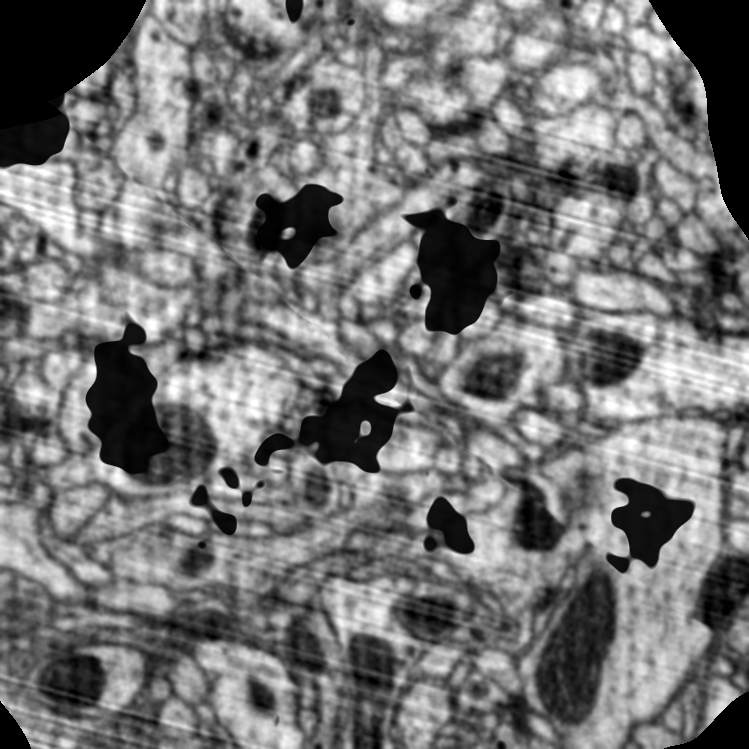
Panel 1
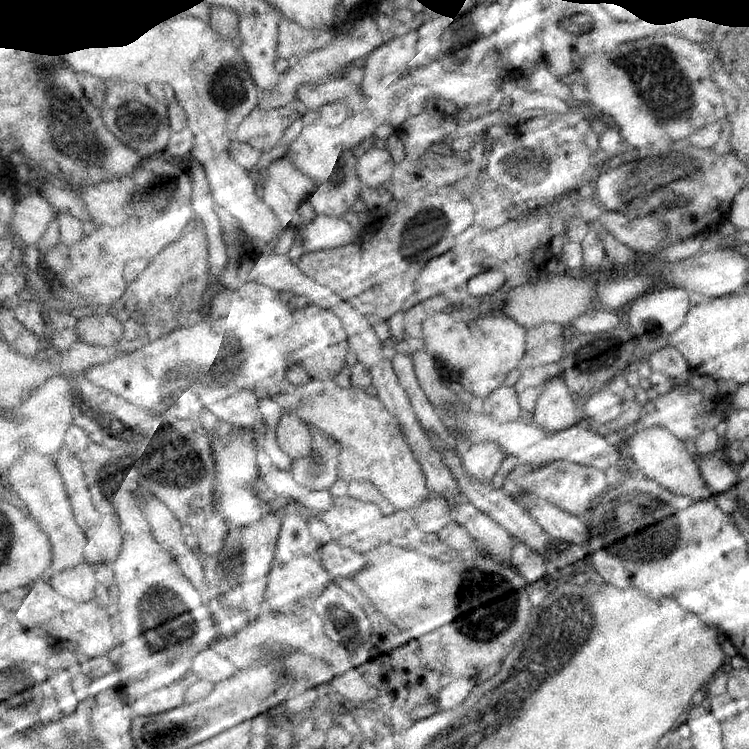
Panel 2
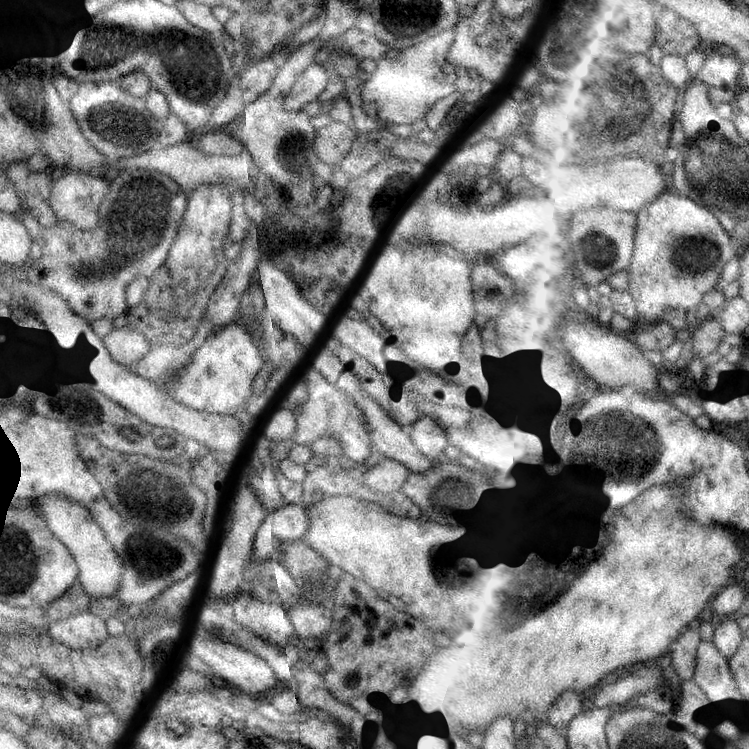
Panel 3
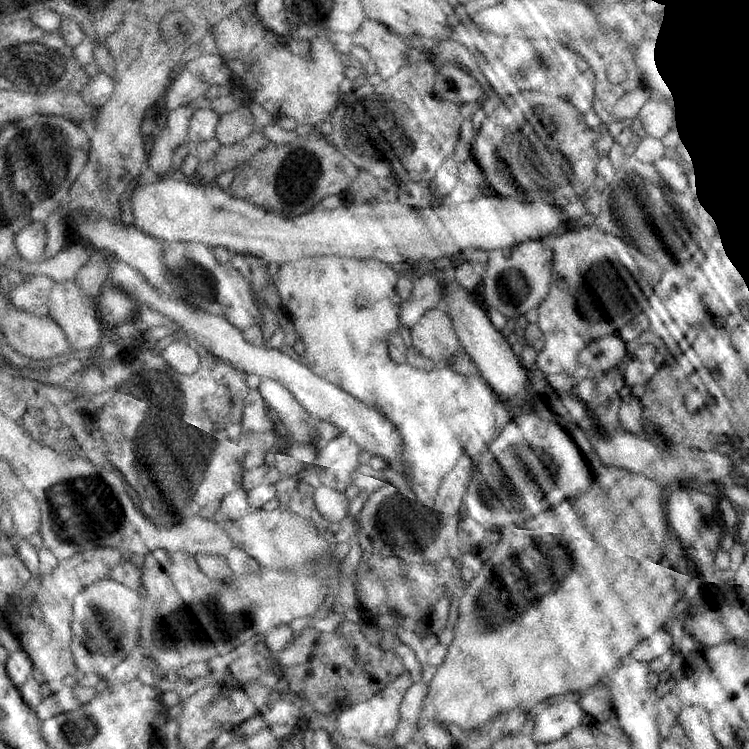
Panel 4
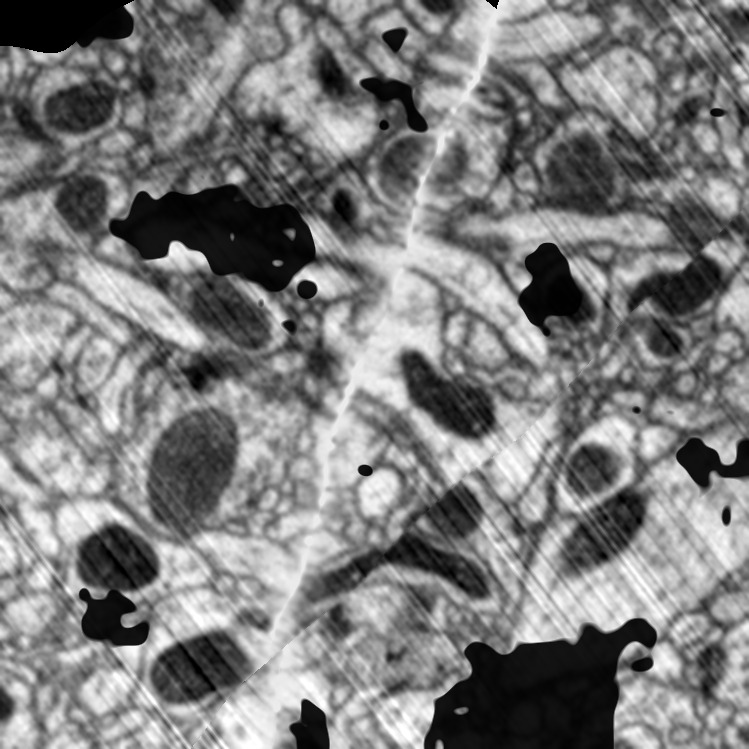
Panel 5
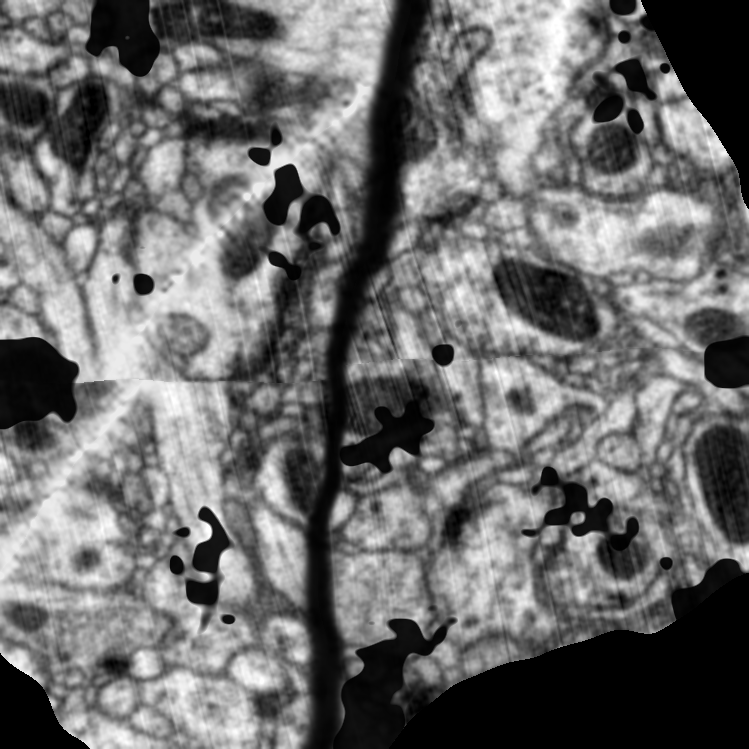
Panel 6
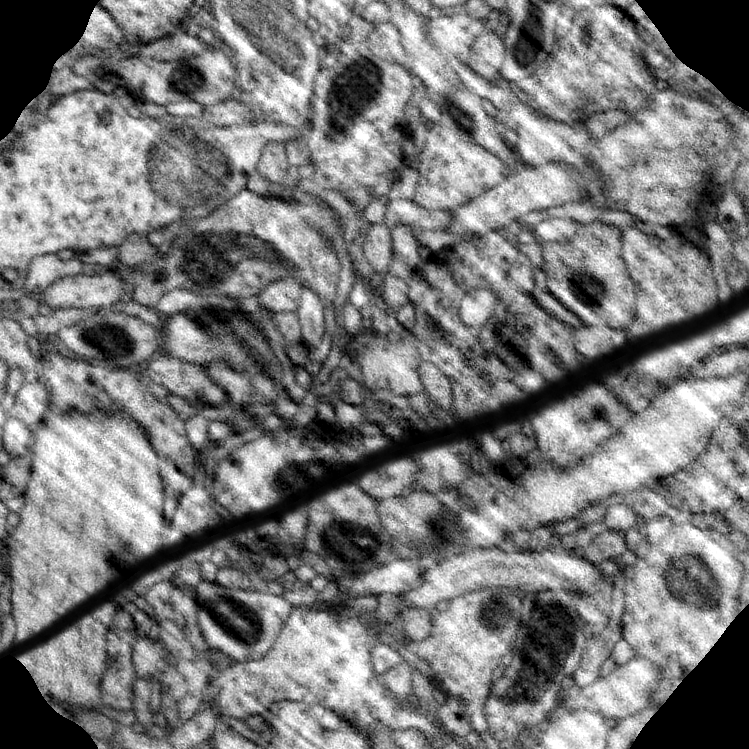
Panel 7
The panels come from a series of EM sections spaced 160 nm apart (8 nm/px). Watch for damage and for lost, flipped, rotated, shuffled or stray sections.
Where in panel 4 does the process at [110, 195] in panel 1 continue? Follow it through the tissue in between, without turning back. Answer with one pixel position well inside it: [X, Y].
[185, 87]

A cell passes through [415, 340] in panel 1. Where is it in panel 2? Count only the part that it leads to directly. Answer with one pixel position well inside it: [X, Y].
[504, 405]

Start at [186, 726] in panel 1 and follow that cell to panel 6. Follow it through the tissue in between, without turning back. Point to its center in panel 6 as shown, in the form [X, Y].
[620, 449]

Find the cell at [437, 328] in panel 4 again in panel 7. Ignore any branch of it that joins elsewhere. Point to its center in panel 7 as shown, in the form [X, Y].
[341, 528]

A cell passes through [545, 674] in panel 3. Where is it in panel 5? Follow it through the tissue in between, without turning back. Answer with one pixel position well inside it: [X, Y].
[601, 588]

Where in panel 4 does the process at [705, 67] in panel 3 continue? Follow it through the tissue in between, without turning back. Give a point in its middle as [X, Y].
[657, 117]

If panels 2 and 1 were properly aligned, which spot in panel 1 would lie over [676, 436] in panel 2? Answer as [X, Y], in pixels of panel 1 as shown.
[584, 260]

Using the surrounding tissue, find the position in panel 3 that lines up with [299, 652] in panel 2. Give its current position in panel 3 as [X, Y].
[279, 663]

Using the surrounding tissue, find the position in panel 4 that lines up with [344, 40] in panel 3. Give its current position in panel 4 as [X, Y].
[253, 33]

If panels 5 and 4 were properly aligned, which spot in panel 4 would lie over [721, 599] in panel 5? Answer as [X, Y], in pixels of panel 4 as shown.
[674, 617]

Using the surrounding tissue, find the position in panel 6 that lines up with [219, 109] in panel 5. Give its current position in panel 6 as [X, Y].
[129, 568]

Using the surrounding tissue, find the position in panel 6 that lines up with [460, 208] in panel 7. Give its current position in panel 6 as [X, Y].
[474, 397]

